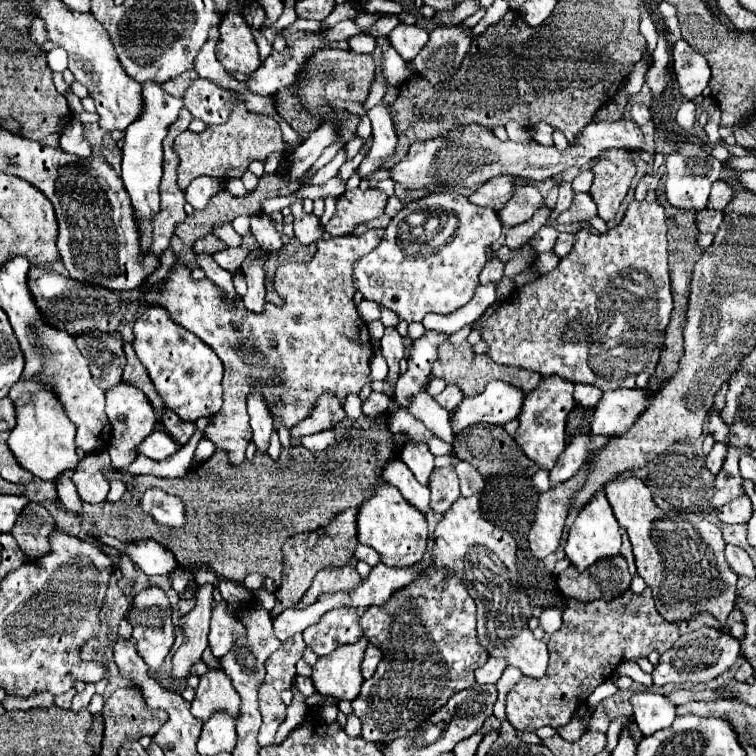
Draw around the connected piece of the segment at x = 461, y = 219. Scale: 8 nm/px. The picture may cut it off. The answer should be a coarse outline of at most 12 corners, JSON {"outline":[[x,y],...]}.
{"outline":[[431,192],[391,218],[355,288],[407,322],[471,300],[495,210]]}

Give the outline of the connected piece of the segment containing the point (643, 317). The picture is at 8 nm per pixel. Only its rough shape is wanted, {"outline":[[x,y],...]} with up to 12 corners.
{"outline":[[659,202],[579,228],[481,324],[491,360],[647,388],[673,308]]}

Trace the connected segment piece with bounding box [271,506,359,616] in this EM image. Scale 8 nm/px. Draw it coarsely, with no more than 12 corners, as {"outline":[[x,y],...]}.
{"outline":[[359,506],[283,544],[271,616],[297,604],[323,568],[357,548]]}

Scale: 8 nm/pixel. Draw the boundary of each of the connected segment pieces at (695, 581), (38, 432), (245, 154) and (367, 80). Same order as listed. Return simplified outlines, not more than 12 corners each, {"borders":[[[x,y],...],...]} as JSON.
{"borders":[[[637,476],[605,494],[665,620],[725,628],[737,576],[721,530],[669,518]],[[37,380],[9,398],[17,462],[55,480],[79,462],[75,424]],[[233,102],[229,120],[177,138],[179,186],[241,178],[289,154],[279,122]],[[323,48],[293,90],[319,120],[341,116],[337,140],[353,140],[359,114],[335,100],[365,104],[371,54]]]}

